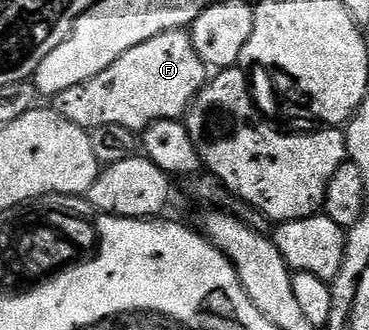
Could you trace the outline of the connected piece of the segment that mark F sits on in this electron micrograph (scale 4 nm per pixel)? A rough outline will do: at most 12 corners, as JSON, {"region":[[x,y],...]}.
{"region":[[173,28],[64,90],[87,130],[182,120],[207,79]]}

